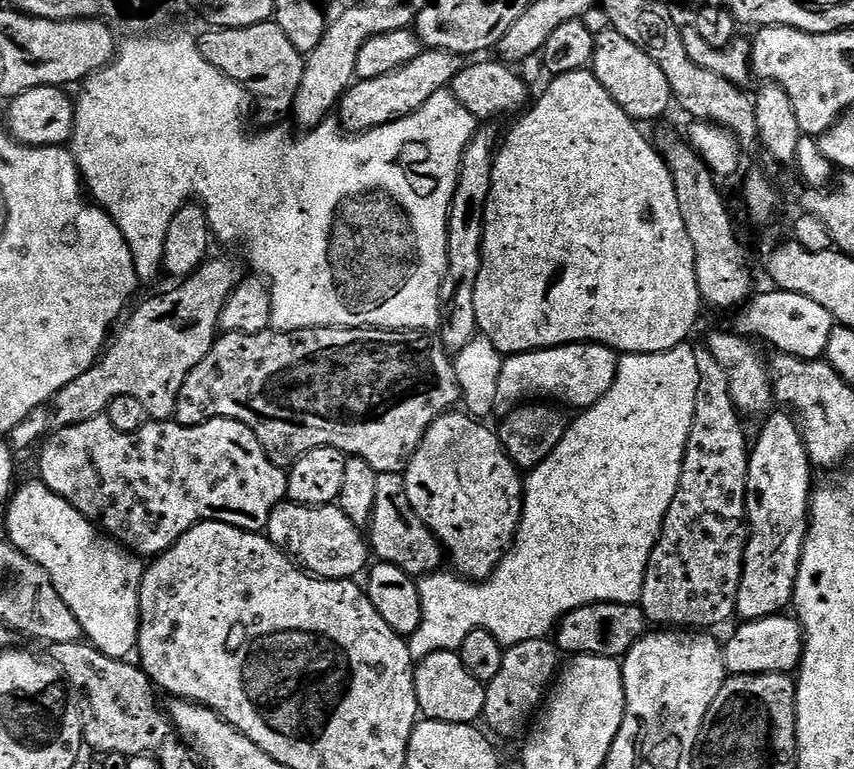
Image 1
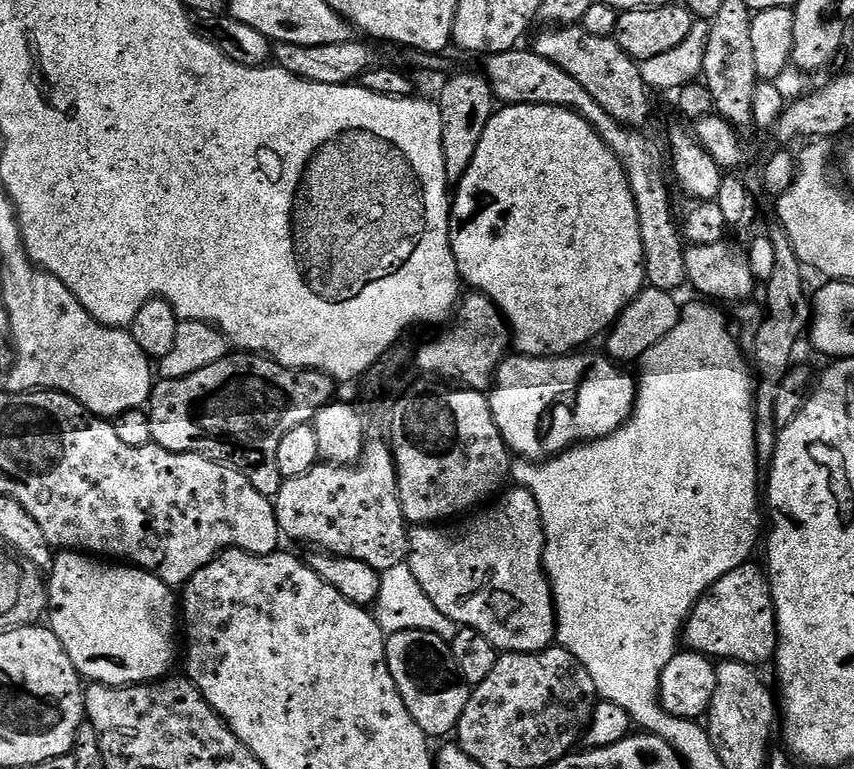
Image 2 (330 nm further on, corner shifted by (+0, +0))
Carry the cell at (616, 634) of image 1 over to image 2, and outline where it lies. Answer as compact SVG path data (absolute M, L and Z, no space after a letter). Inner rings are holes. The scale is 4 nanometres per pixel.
M756 562L743 564L701 596L684 623L682 644L689 652L700 652L720 662L737 660L749 666L769 663L776 654L776 607L765 569Z

